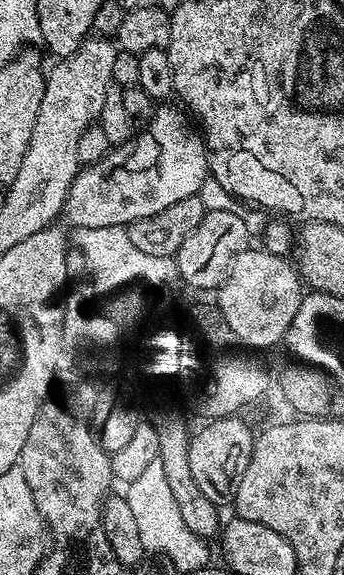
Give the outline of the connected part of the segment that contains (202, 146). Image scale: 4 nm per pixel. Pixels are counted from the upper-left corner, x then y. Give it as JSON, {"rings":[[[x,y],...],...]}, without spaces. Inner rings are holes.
{"rings":[[[171,105],[160,106],[146,128],[130,141],[116,146],[101,161],[88,163],[80,170],[67,194],[62,222],[72,223],[75,229],[112,224],[126,227],[128,223],[141,217],[153,217],[153,213],[161,213],[161,209],[169,209],[169,205],[177,205],[184,197],[199,193],[209,176],[207,145],[192,120],[178,106],[167,106]],[[103,175],[115,175],[115,199]]]}

